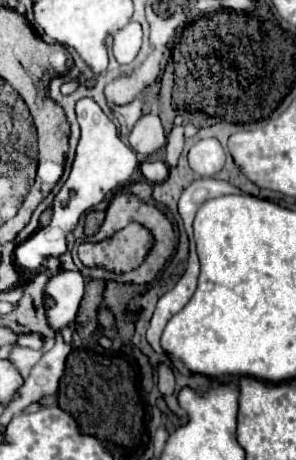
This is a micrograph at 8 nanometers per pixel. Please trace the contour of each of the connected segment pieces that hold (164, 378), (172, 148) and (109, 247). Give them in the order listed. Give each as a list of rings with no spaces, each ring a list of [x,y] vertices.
[[[161,365],[157,371],[157,389],[161,395],[175,395],[175,377],[167,365]]]
[[[175,125],[173,131],[169,133],[167,137],[167,165],[169,167],[175,167],[177,161],[179,161],[179,155],[183,151],[183,143],[185,143],[185,137],[183,137],[183,125]]]
[[[131,223],[115,237],[103,243],[81,243],[79,257],[87,267],[105,267],[115,273],[125,273],[143,265],[155,241],[149,229]]]

